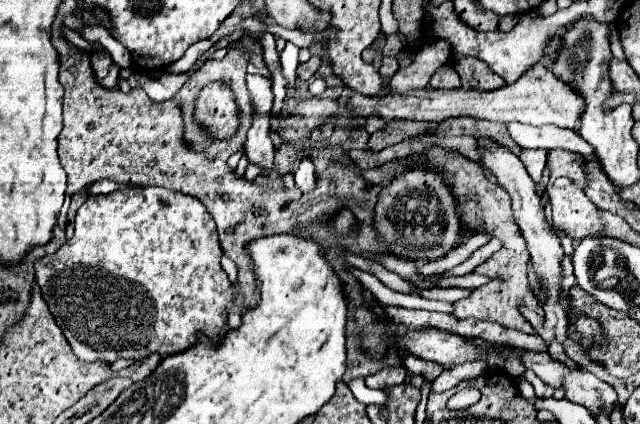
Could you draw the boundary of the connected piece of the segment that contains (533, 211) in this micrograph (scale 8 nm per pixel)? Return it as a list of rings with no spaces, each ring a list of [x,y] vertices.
[[[478,137],[478,147],[482,149],[482,165],[486,169],[490,169],[490,173],[498,179],[498,183],[502,187],[506,187],[506,191],[512,197],[512,211],[514,211],[516,223],[520,227],[520,233],[526,239],[526,245],[528,245],[528,251],[532,257],[532,265],[536,269],[536,275],[544,281],[544,285],[548,289],[548,301],[546,303],[554,305],[554,301],[560,297],[558,279],[560,279],[560,259],[562,259],[564,251],[560,247],[560,239],[556,237],[554,229],[548,227],[548,223],[544,219],[544,209],[540,207],[540,197],[534,191],[536,183],[528,175],[524,163],[514,153],[510,153],[506,147],[502,147],[502,145],[494,143],[492,139],[486,139],[486,137]]]

